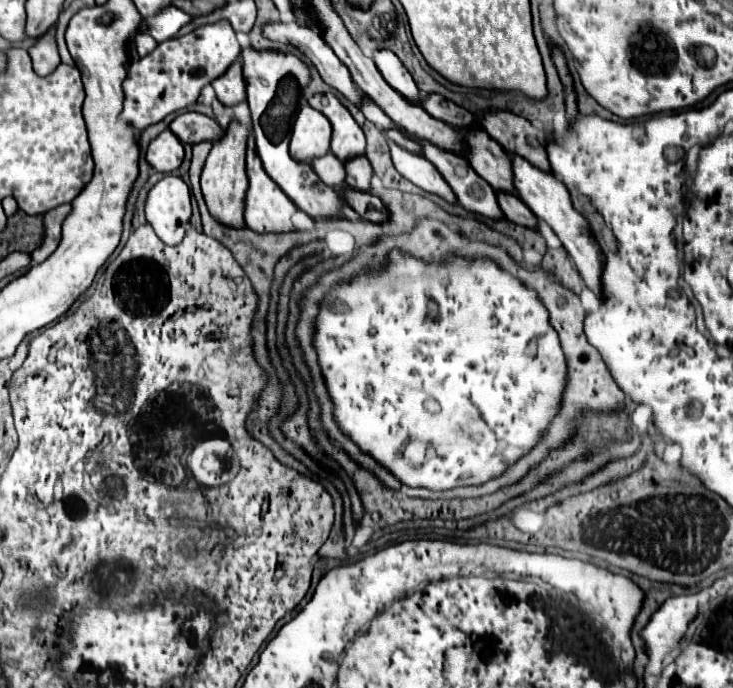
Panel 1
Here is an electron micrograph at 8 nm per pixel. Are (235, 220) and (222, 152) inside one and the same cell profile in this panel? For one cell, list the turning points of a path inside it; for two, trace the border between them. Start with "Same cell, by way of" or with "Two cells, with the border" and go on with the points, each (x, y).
Same cell, by way of (228, 210), (229, 152)

